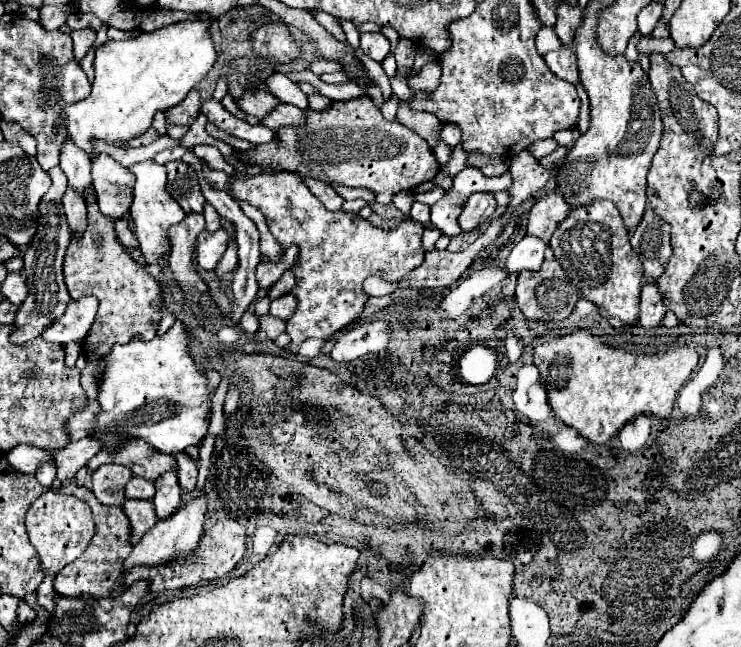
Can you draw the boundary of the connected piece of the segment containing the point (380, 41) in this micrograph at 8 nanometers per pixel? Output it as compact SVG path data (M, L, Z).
M362 33L360 47L368 57L382 63L384 57L390 53L390 39L382 33Z

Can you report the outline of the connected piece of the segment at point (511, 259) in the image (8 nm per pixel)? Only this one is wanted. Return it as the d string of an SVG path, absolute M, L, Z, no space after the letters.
M526 235L520 243L514 245L514 249L510 251L508 259L506 259L506 267L510 273L518 275L522 269L530 269L536 271L542 265L544 259L544 251L546 251L548 243L536 239L534 235Z

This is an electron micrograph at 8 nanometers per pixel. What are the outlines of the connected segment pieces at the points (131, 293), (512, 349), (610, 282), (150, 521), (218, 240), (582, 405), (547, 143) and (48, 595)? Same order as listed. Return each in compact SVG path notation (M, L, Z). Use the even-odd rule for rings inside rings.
M90 185L84 193L88 193L84 195L88 205L88 227L84 235L80 235L80 239L74 239L76 235L70 237L70 245L64 257L64 281L72 299L92 295L100 301L100 307L94 325L82 343L86 367L82 369L80 383L88 395L88 407L80 415L68 419L72 441L88 437L88 431L92 431L92 423L96 423L96 415L100 415L100 407L96 407L96 387L100 387L100 375L104 373L104 361L100 359L108 355L108 351L116 343L130 341L130 335L134 333L140 333L146 341L154 339L158 333L158 323L162 319L162 307L154 305L154 301L162 301L158 279L146 269L146 265L136 263L128 255L128 251L124 251L122 243L116 239L114 219L102 215L98 209L94 187Z
M508 333L508 335L506 335L506 339L504 339L504 345L506 345L506 355L508 355L510 363L518 361L518 359L520 359L520 355L522 355L522 349L524 349L522 341L520 341L514 333Z
M596 199L588 207L574 207L570 215L560 221L556 235L550 239L554 257L560 261L564 271L572 277L584 297L608 311L608 315L620 319L626 325L638 321L638 303L642 289L642 267L632 251L628 229L612 201ZM600 223L600 225L586 225Z
M128 499L124 503L124 513L128 515L130 519L130 525L132 525L132 543L138 543L140 537L150 529L154 527L154 523L158 521L156 519L156 509L152 507L152 501L132 501Z
M202 231L196 239L196 261L202 269L212 271L218 263L218 259L224 255L228 245L228 233L226 231L216 231L216 233L208 233Z
M572 329L568 335L550 337L534 347L534 363L548 389L550 407L556 417L574 427L590 443L606 443L618 429L640 413L666 419L682 385L700 363L694 347L668 349L656 355L632 353L608 347L588 329Z
M544 139L544 141L536 141L536 143L532 143L530 153L534 153L536 159L542 159L542 157L550 155L552 151L556 151L558 147L560 147L560 145L558 145L554 139Z
M46 491L42 493L28 509L26 515L26 529L28 529L28 537L30 543L36 547L38 557L42 561L42 567L48 569L46 571L46 579L42 581L42 585L38 587L36 595L38 595L38 605L42 605L46 611L52 611L52 607L56 605L56 591L52 587L52 577L68 563L72 563L76 557L80 557L88 543L92 541L92 533L96 533L96 523L92 519L92 511L90 507L74 497L74 495L64 495L64 493L54 493L54 491ZM42 505L50 505L48 509L42 511Z

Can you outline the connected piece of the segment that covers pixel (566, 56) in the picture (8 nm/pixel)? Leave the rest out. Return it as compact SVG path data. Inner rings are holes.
M568 45L568 47L562 47L558 51L550 51L548 55L544 55L548 67L554 71L556 77L562 77L562 79L568 79L570 83L578 85L580 81L580 71L578 71L578 59L574 55L574 47Z

